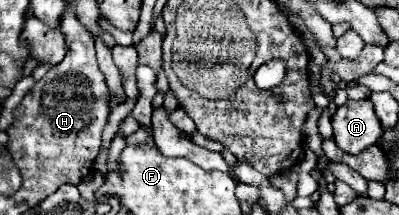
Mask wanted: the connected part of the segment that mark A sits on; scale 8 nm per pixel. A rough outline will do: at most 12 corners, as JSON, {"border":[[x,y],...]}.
{"border":[[348,100],[332,116],[336,146],[360,154],[382,124],[370,100]]}

